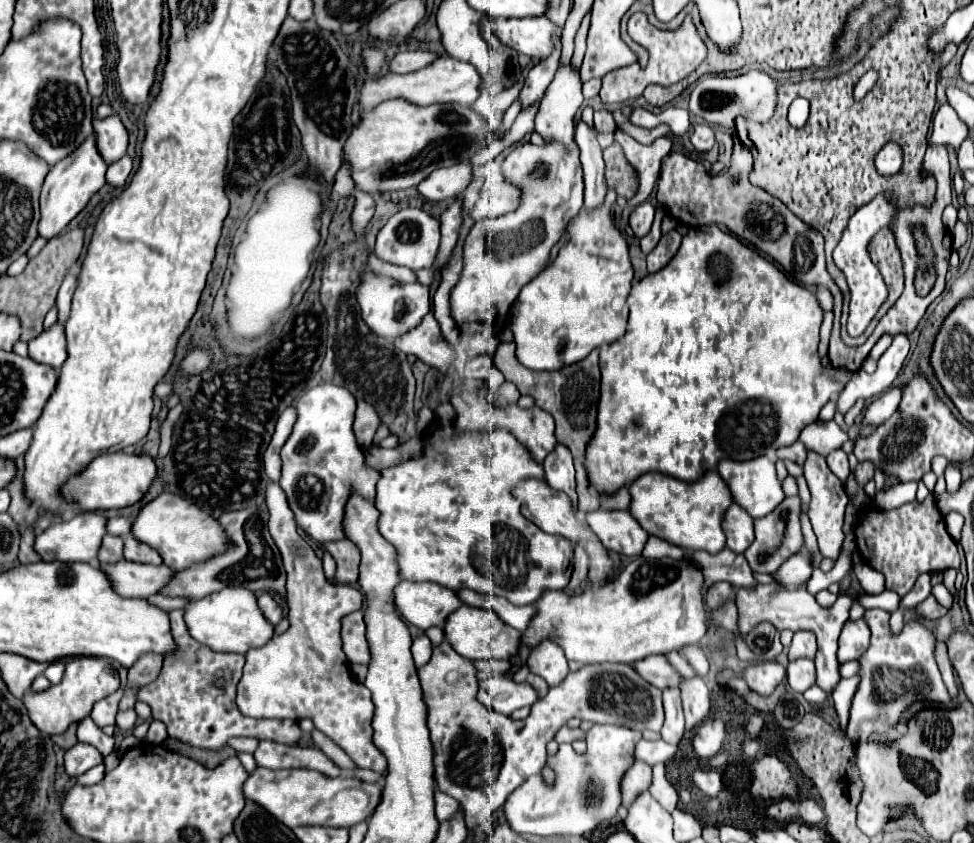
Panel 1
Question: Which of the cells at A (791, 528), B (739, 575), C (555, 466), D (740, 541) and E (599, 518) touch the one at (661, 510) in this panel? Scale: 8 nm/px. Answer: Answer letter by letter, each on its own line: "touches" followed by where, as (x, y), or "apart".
A: apart
B: touches (708, 552)
C: apart
D: touches (721, 525)
E: touches (639, 523)

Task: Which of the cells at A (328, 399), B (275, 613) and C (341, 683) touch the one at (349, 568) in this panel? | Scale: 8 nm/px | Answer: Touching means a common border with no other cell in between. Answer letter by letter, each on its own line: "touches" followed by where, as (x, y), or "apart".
A: touches (333, 540)
B: apart
C: touches (345, 583)

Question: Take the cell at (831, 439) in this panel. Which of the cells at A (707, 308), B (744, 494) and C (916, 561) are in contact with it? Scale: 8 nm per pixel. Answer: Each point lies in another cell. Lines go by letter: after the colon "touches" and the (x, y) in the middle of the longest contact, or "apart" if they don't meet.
A: touches (805, 427)
B: apart
C: apart

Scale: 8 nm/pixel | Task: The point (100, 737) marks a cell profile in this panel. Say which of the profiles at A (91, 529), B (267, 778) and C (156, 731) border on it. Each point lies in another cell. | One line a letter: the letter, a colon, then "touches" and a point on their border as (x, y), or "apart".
A: apart
B: apart
C: apart

